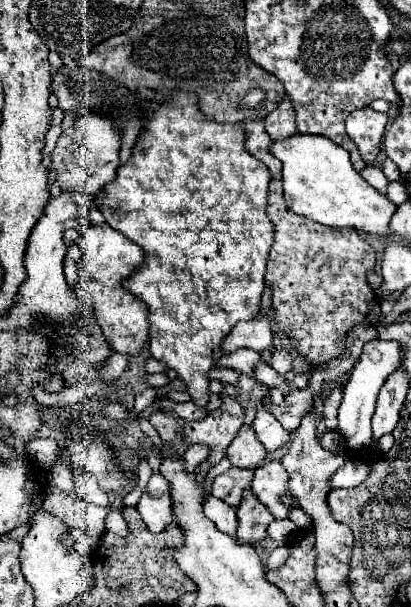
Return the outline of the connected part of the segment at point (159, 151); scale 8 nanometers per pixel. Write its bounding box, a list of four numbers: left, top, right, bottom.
[97,92,275,406]

